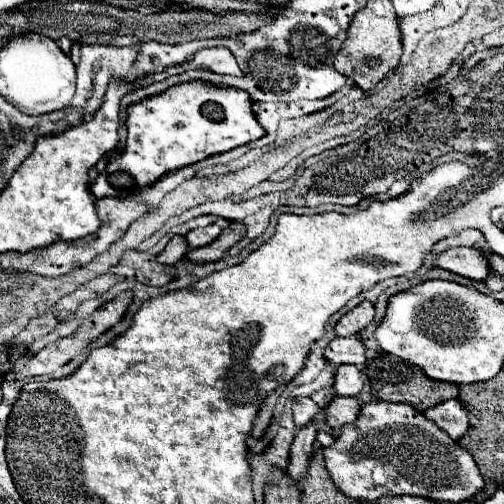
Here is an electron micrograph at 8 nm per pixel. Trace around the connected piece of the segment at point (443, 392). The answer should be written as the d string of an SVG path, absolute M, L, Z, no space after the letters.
M380 354L374 360L368 360L366 374L368 374L368 382L370 382L370 392L374 398L384 400L384 402L410 404L418 412L424 412L432 406L438 406L438 404L458 396L458 386L454 386L450 382L438 382L438 380L426 378L426 374L422 374L422 370L418 370L416 366L410 366L408 362L402 362L400 358L394 358L390 354Z

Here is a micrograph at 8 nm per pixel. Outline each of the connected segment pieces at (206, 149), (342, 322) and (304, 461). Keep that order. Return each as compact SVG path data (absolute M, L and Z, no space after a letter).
M204 82L172 86L158 96L150 96L140 104L130 106L126 128L126 148L112 156L106 170L90 188L96 198L126 198L154 184L166 172L228 152L266 134L252 112L250 94L236 88L216 88Z
M364 300L362 304L358 304L354 310L346 312L334 326L336 336L354 336L358 334L362 328L366 328L370 322L374 320L374 306L372 302Z
M312 420L306 428L298 428L296 430L296 438L294 438L294 446L292 446L292 452L290 452L290 466L288 466L288 474L300 482L302 476L306 476L306 470L308 470L308 458L310 458L310 452L314 448L314 442L316 442L316 422Z

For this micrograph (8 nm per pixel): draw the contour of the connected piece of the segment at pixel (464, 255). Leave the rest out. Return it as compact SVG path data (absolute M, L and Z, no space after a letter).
M450 248L440 252L434 258L434 266L448 270L452 274L470 278L470 280L484 280L486 276L490 276L490 272L486 272L486 258L482 258L482 250L480 248Z

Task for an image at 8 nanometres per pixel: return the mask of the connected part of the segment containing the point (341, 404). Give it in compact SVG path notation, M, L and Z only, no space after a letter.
M334 396L330 400L330 404L324 408L324 420L330 428L340 428L344 424L354 422L354 418L358 416L362 402L358 402L356 398L346 398L346 396Z

